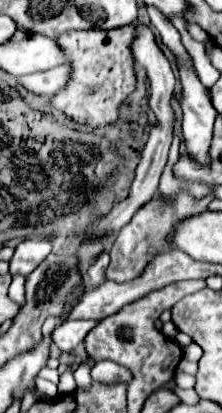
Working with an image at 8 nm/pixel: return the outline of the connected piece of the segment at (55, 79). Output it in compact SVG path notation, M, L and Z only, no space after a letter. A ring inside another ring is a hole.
M62 64L58 68L52 68L48 72L38 72L38 74L28 74L20 78L20 86L26 88L32 94L44 94L44 96L52 96L56 90L62 88L62 84L66 84L70 76L70 66Z

